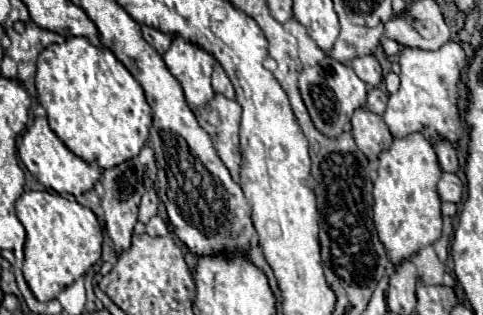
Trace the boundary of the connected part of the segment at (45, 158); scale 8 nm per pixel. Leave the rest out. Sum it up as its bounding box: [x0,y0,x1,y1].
[19,118,101,196]

